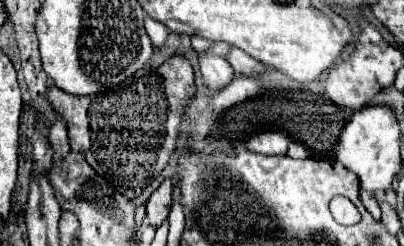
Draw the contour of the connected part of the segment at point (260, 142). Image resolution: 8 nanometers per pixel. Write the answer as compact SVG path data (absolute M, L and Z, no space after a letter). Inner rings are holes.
M262 132L244 142L244 146L252 152L260 154L286 154L290 138L284 132Z

